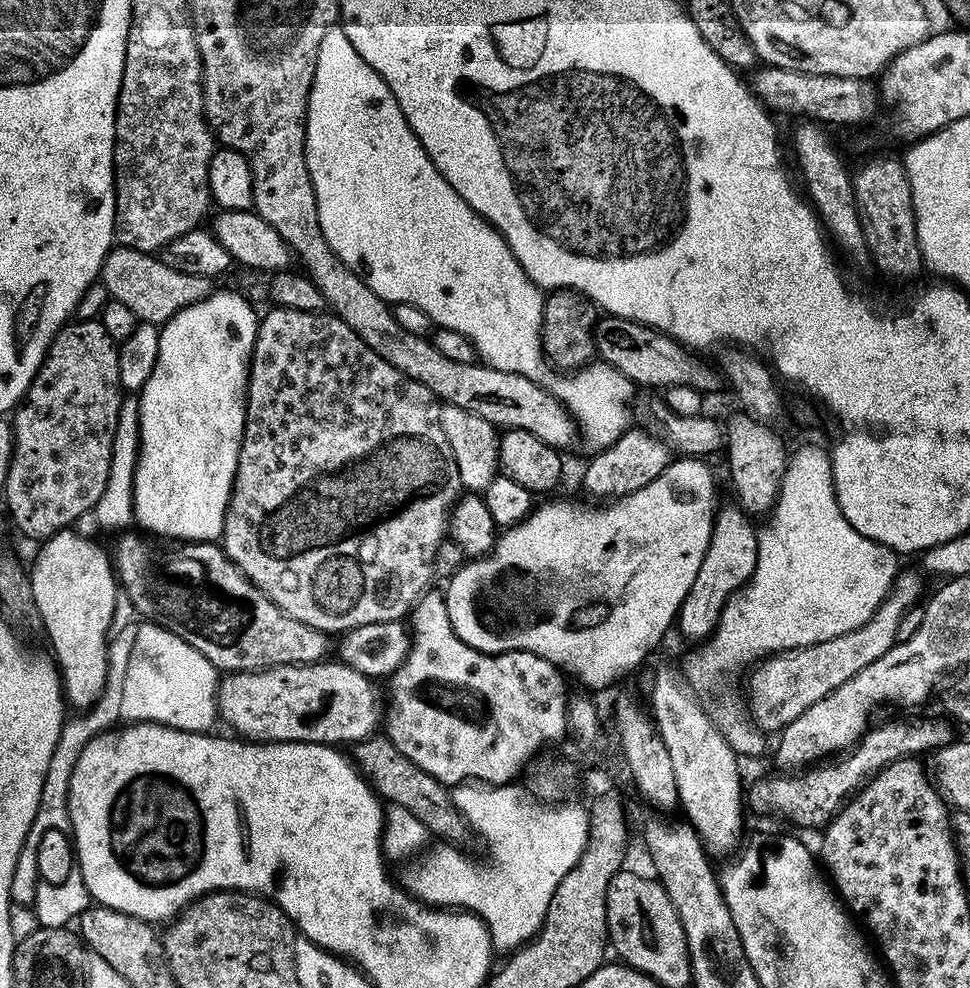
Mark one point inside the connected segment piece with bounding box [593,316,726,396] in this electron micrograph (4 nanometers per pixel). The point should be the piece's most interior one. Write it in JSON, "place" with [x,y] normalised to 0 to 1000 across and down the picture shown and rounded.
{"place":[669,362]}

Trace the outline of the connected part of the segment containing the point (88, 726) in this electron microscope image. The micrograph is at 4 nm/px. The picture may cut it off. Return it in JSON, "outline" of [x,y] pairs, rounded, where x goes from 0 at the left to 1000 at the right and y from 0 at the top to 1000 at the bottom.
{"outline":[[[136,627],[128,631],[120,641],[114,643],[111,652],[110,686],[106,694],[106,700],[98,712],[90,718],[89,727],[71,726],[65,735],[57,756],[56,764],[52,767],[51,778],[43,796],[43,807],[40,809],[39,822],[35,826],[35,832],[28,842],[27,852],[20,861],[19,870],[15,872],[14,887],[11,889],[11,909],[15,916],[30,918],[34,916],[36,901],[41,892],[39,887],[39,855],[42,852],[41,841],[62,840],[73,845],[74,833],[71,830],[70,804],[72,784],[79,774],[80,766],[85,759],[95,748],[106,741],[116,738],[124,729],[126,719],[126,703],[129,693],[130,677],[134,670],[134,661],[138,658],[139,647],[142,646],[142,638],[145,631]]]}

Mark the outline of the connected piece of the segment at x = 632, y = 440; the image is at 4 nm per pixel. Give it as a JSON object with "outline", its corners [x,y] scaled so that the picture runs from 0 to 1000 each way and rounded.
{"outline":[[[648,432],[627,453],[618,454],[611,461],[614,463],[603,472],[602,494],[608,501],[615,502],[615,507],[627,508],[632,504],[654,500],[662,496],[662,492],[670,492],[670,488],[674,488],[674,484],[678,484],[678,480],[682,480],[682,476],[693,469],[694,459],[681,442],[676,439],[671,441],[656,432]]]}

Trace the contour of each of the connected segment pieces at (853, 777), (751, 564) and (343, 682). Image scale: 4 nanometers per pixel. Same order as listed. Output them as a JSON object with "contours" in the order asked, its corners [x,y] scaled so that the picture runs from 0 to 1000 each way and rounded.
{"contours":[[[[928,729],[925,733],[911,733],[908,737],[902,737],[892,741],[887,750],[879,753],[873,761],[863,764],[853,771],[842,772],[840,775],[834,776],[832,779],[822,780],[820,783],[792,785],[789,789],[781,790],[775,799],[773,797],[770,799],[770,817],[774,821],[776,818],[784,826],[793,822],[794,825],[805,826],[806,829],[813,830],[814,833],[822,834],[825,838],[842,838],[845,840],[866,823],[867,818],[870,817],[875,808],[881,806],[888,797],[894,794],[913,774],[922,769],[931,769],[941,763],[948,763],[944,761],[964,762],[974,753],[980,753],[984,748],[980,735],[973,729]]],[[[757,510],[739,517],[734,528],[734,538],[728,561],[725,563],[724,573],[721,574],[720,584],[711,595],[711,601],[704,607],[704,611],[697,624],[697,637],[709,648],[722,650],[733,643],[742,628],[743,617],[747,609],[770,591],[780,575],[780,535],[776,534],[776,527],[770,519]]],[[[331,670],[329,672],[296,672],[295,674],[287,674],[286,676],[274,676],[267,680],[236,680],[226,689],[223,698],[223,719],[228,730],[232,729],[238,740],[244,746],[251,747],[257,751],[271,751],[273,753],[294,753],[295,751],[307,750],[309,753],[340,753],[343,755],[360,755],[366,754],[372,749],[379,748],[389,740],[388,737],[394,733],[394,704],[388,701],[388,696],[380,685],[375,684],[369,678],[365,678],[361,674],[349,670]]]]}

